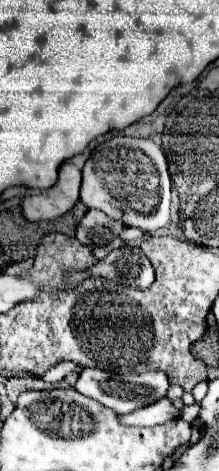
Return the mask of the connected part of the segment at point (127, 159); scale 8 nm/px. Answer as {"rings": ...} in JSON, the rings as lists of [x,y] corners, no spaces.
{"rings":[[[123,135],[97,145],[83,167],[81,201],[91,209],[101,209],[111,219],[121,219],[127,227],[139,227],[145,233],[167,227],[171,223],[171,177],[161,147],[151,139]]]}

